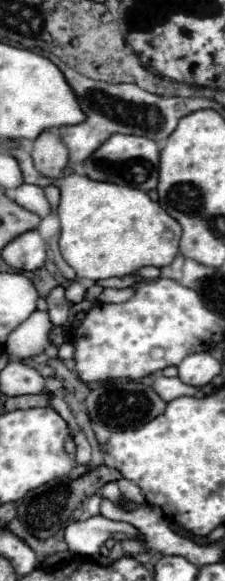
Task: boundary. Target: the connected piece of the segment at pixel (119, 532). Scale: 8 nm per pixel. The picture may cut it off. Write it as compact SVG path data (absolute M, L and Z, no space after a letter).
M95 515L83 521L73 521L65 529L69 553L79 557L97 557L101 545L111 537L119 541L131 539L135 537L135 527L131 527L129 523L105 519L103 515Z

